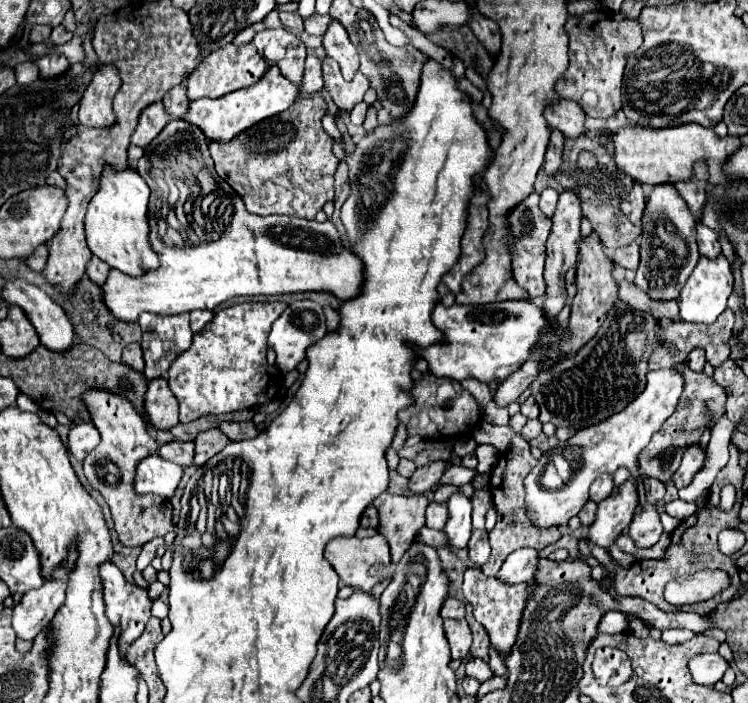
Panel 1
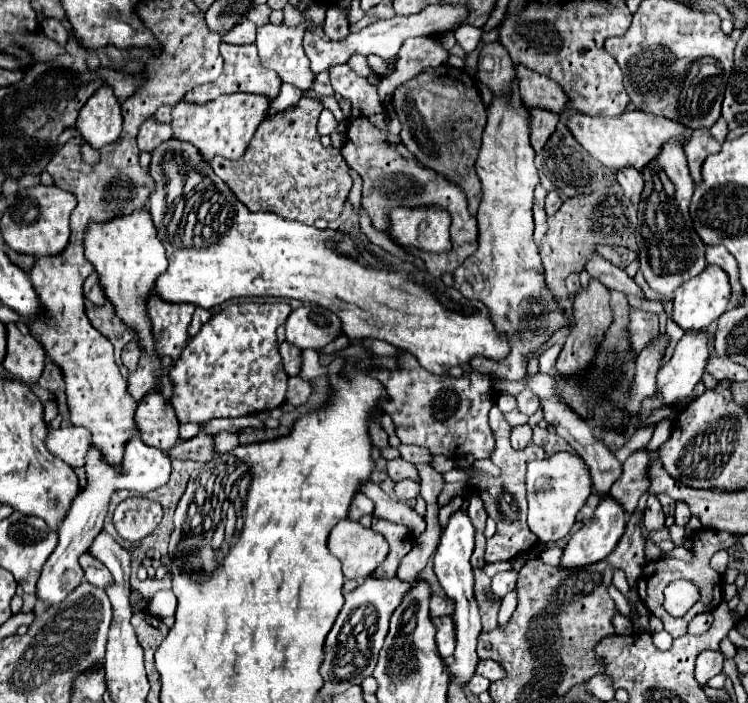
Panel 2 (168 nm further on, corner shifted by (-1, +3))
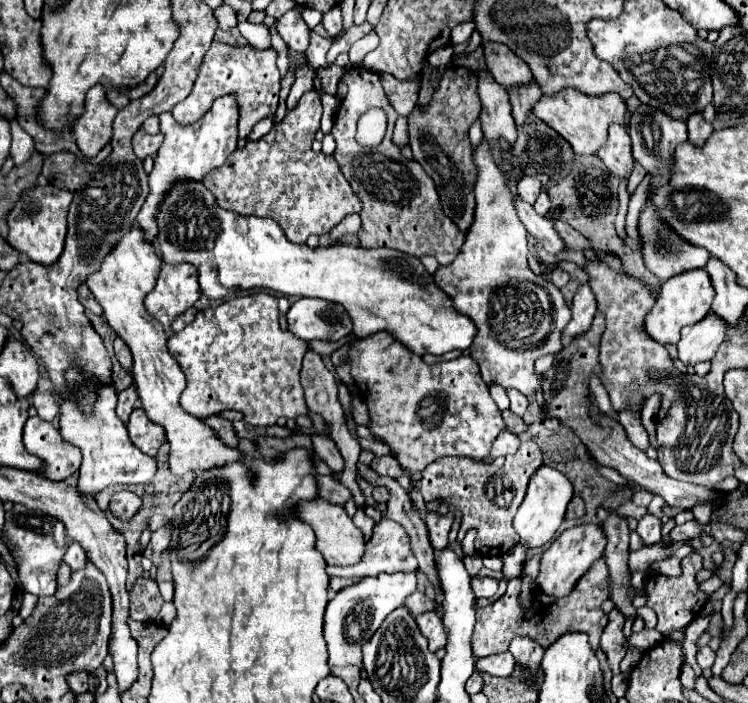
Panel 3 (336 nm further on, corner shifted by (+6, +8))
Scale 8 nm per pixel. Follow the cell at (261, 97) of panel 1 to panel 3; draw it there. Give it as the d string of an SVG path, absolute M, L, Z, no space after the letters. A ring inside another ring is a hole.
M227 94L227 96L221 96L219 100L215 100L211 110L195 124L181 126L171 112L159 114L159 121L160 131L165 134L165 140L157 152L155 166L149 174L151 192L149 192L141 212L137 214L137 224L143 228L149 242L155 242L155 236L157 236L155 214L157 214L159 202L163 200L163 196L171 188L171 184L177 180L203 180L203 176L209 170L221 166L237 150L239 136L235 134L235 130L237 130L237 122L239 122L239 104L237 104L235 96Z

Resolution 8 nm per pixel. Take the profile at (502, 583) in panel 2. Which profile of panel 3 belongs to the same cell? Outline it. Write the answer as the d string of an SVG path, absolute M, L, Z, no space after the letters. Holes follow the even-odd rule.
M471 578L471 586L473 586L473 592L477 598L491 598L495 592L497 592L497 584L499 580L497 578Z

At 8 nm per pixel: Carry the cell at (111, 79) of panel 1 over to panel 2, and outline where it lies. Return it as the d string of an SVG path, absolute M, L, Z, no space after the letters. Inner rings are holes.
M102 85L80 109L76 127L92 149L116 143L122 131L122 113L112 87Z

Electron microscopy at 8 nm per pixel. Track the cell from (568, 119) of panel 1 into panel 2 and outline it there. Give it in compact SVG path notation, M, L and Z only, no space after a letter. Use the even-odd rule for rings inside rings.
M514 65L516 79L518 79L518 93L522 105L526 107L540 107L550 109L556 113L564 113L570 99L562 93L562 87L556 81L550 81L546 75L534 73L524 65Z

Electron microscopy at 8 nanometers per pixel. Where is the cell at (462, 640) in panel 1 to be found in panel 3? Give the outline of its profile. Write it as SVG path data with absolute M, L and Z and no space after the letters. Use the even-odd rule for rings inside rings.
M433 610L433 612L425 612L425 614L419 614L417 618L417 626L419 630L427 636L429 640L429 650L435 652L439 648L445 648L445 630L443 630L443 624L441 624L441 618L439 614Z

